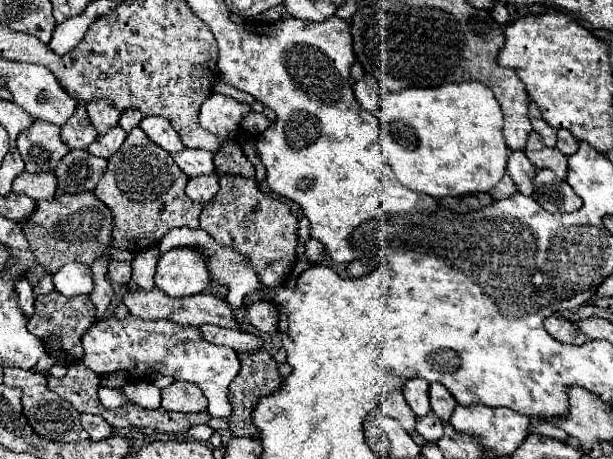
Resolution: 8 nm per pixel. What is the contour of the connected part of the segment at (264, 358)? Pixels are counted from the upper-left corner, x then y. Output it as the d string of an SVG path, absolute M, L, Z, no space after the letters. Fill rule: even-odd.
M258 349L254 355L240 355L240 363L242 363L242 369L236 375L236 379L230 383L228 399L232 403L232 415L228 417L228 423L234 437L258 437L258 427L254 427L252 423L252 411L262 397L276 393L282 381L278 375L278 365L274 363L274 359L266 349Z

